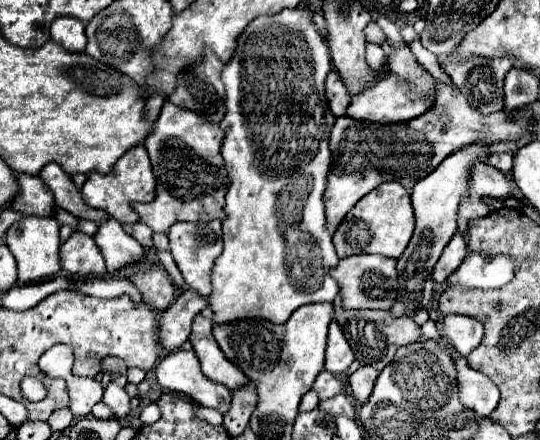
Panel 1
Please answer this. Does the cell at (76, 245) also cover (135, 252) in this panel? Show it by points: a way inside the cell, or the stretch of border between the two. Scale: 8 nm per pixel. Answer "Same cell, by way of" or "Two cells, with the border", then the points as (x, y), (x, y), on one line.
Two cells, with the border (93, 237), (95, 239), (95, 242), (97, 243), (97, 246), (99, 246), (101, 254), (103, 255), (106, 264), (106, 269), (108, 270), (108, 274)

